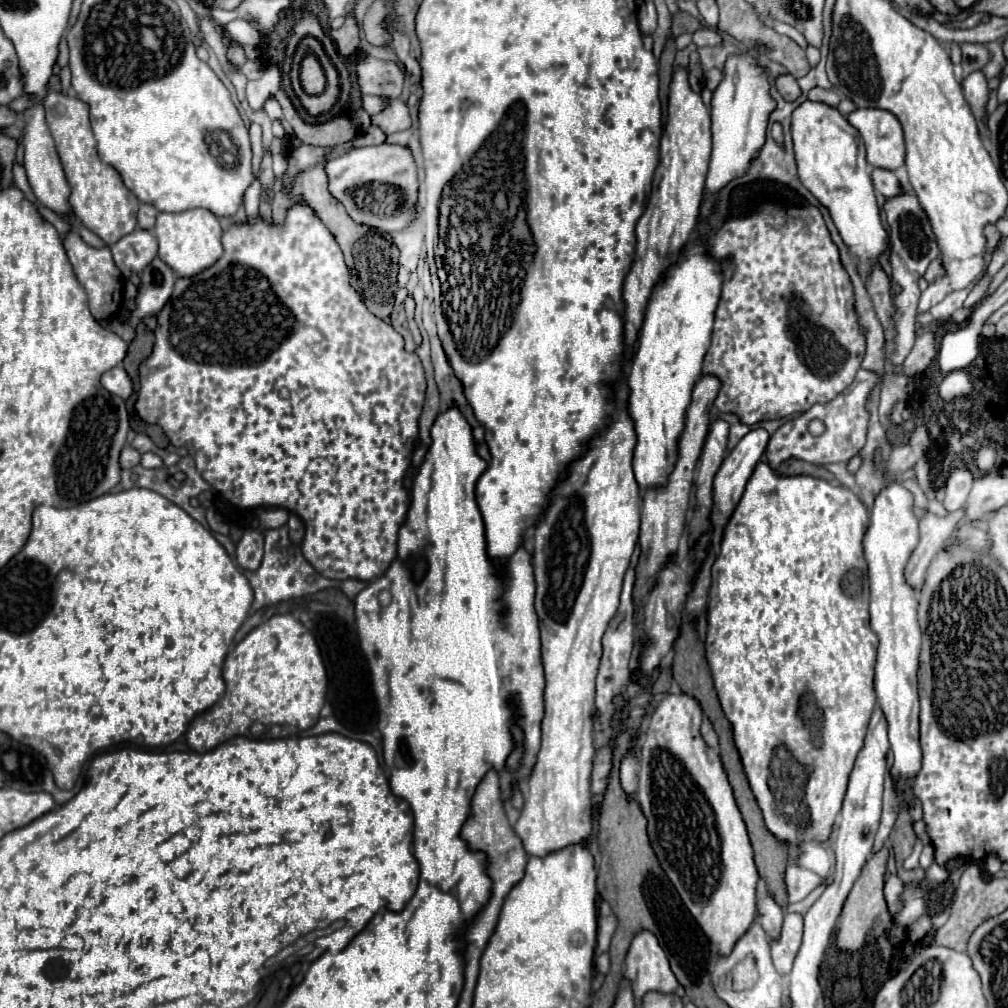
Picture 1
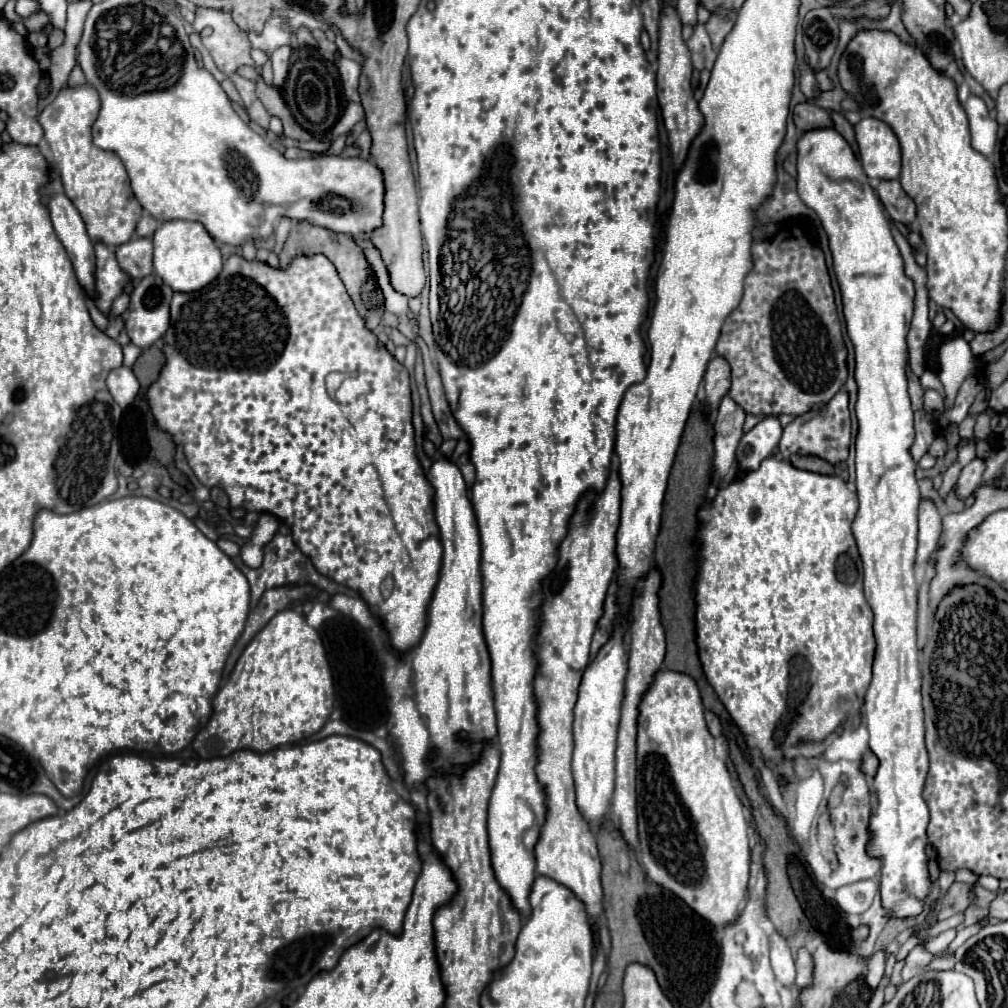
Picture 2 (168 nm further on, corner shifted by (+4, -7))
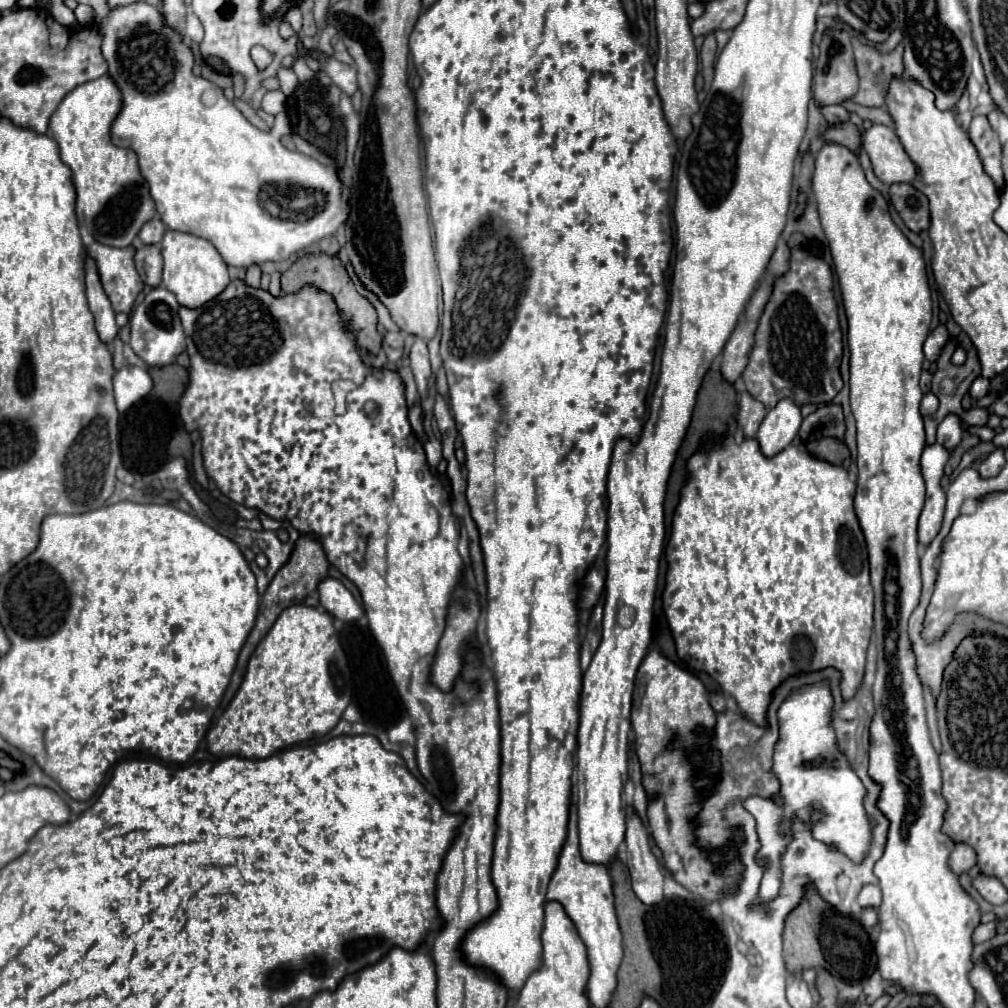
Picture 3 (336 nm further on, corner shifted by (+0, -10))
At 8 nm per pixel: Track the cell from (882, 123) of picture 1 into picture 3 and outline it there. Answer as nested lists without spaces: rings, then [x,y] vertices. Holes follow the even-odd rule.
[[[873,124],[863,134],[863,148],[871,158],[875,176],[883,184],[915,180],[917,166],[911,162],[911,158],[903,150],[893,128]]]

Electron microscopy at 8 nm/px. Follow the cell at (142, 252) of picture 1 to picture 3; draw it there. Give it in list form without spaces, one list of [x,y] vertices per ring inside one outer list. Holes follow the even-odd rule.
[[[141,246],[135,254],[135,264],[141,280],[155,288],[161,284],[161,272],[163,272],[163,256],[159,246]]]

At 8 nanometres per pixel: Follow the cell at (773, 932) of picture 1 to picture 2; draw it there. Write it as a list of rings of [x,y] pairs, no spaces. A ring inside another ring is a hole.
[[[773,931],[769,941],[771,941],[771,967],[775,971],[775,977],[783,985],[793,987],[795,963],[793,963],[793,955],[787,947],[787,941],[783,939],[783,935],[779,935],[779,931]]]

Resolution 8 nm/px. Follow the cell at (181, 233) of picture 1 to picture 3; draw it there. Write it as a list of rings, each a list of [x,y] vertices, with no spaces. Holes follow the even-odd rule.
[[[167,230],[165,238],[161,242],[161,252],[165,258],[163,286],[167,290],[171,290],[175,294],[175,298],[179,298],[179,304],[185,308],[203,306],[211,298],[219,296],[227,288],[227,284],[231,282],[229,272],[227,272],[227,264],[223,262],[221,254],[215,250],[215,246],[211,242],[207,242],[205,238],[185,234],[185,232]]]

